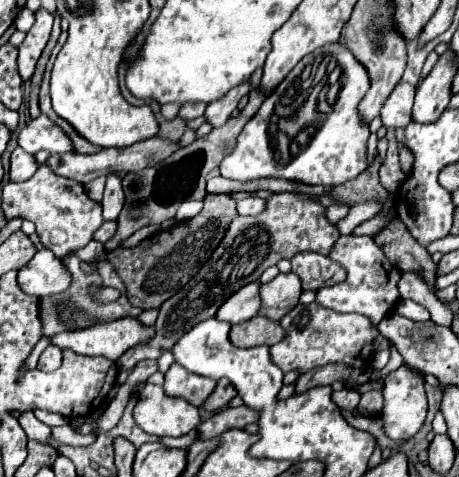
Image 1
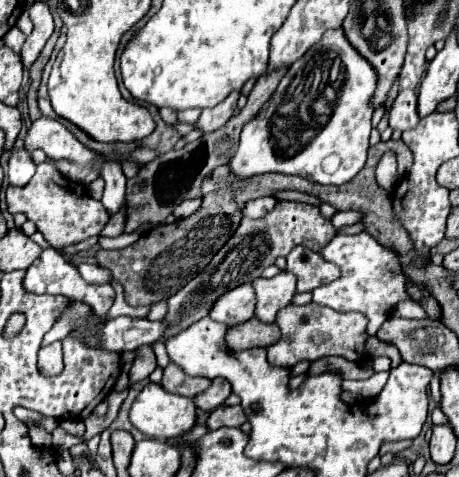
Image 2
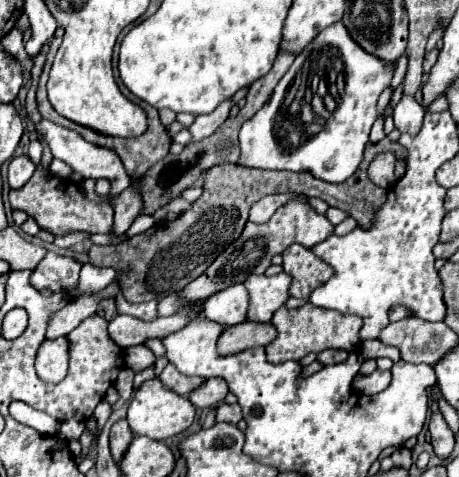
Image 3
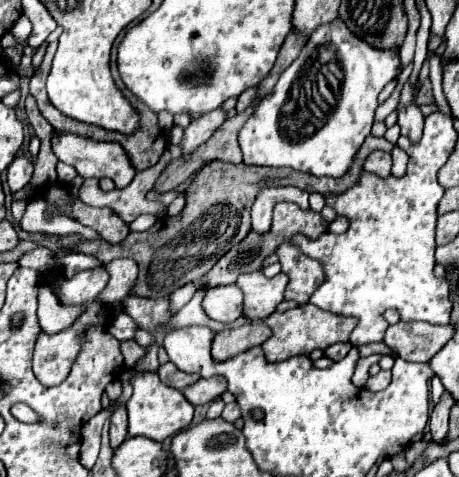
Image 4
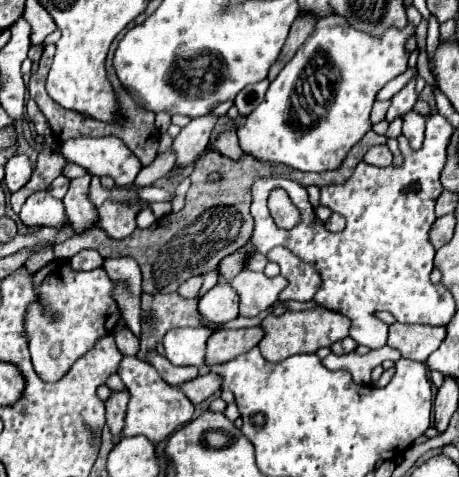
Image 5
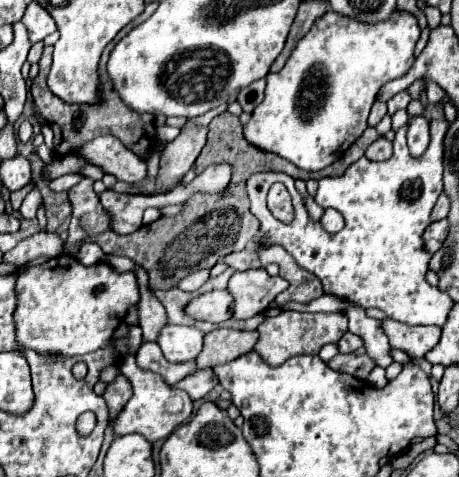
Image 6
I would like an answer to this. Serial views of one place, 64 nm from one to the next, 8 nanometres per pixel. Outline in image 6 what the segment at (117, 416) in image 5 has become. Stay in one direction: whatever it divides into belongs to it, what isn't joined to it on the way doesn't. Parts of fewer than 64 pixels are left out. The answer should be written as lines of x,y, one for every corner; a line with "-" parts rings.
118,372
116,380
106,384
106,390
104,390
104,400
110,408
110,418
114,418
116,412
120,412
120,408
124,408
124,404
130,396
132,396
132,386
128,384
128,378

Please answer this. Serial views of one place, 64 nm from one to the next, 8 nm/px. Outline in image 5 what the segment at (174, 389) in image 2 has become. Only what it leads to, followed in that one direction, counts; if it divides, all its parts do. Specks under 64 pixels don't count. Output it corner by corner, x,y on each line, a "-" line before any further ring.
150,350
146,354
146,360
148,360
148,364
152,364
160,372
162,380
168,382
170,386
178,386
178,384
198,376
198,368
196,366
174,366
164,356
160,356
158,350

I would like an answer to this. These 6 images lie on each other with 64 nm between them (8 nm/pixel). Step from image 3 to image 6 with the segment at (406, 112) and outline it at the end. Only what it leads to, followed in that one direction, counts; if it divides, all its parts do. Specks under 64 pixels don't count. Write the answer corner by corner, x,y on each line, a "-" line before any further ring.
412,116
410,118
410,130
408,130
408,148
412,156
422,156
428,148
430,132
428,132
428,120
424,116

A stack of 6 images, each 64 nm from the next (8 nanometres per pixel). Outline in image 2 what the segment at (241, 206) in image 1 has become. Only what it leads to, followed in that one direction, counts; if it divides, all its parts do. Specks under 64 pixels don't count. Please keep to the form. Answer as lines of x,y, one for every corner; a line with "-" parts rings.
274,196
252,200
252,202
248,202
246,208
244,208
244,216
248,216
248,218
264,218
274,204
278,204
278,200
276,200

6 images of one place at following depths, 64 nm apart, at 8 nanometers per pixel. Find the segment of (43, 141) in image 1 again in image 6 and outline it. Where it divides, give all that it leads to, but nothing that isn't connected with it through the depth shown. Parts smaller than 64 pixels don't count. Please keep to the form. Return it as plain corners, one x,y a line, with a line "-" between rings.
98,136
78,148
76,154
88,158
96,166
102,166
104,172
114,174
122,182
140,184
146,178
146,162
114,136

